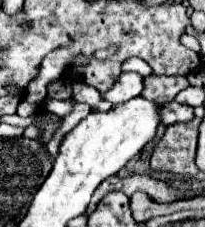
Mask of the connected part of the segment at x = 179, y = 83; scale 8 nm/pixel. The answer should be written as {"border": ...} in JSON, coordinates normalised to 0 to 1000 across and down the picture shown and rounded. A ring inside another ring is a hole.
{"border":[[[737,330],[707,348],[707,392],[698,419],[707,436],[746,445],[746,454],[824,454],[854,436],[863,401],[893,401],[902,383],[922,383],[912,339],[834,339],[834,330]]]}

